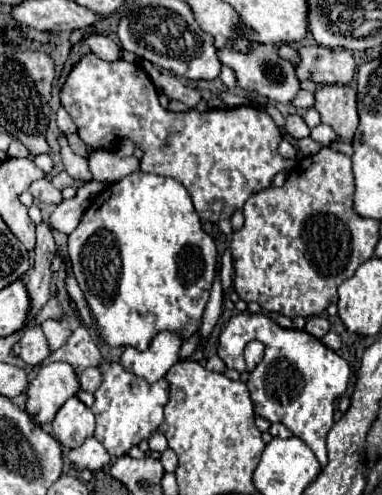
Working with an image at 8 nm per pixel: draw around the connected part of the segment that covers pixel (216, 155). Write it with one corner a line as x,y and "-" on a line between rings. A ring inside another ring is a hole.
95,53
85,55
69,73
63,89
61,89
61,105
67,109
67,113
73,117
77,125
77,133
93,151
113,151
119,147
119,139
131,139
135,147
143,149
143,157
139,163
139,171
173,177
181,181
193,199
193,205
201,217
201,221
219,223
221,219
229,219
235,211
241,211
245,201
263,189
269,189
273,183
273,177
281,171
291,171
295,161
285,159
279,155
277,147
281,141
279,129
275,121
255,107
233,107
233,109
209,109
209,111
197,111
189,109
185,113
173,113
169,109
163,109
159,105
159,95
155,85
151,83
149,75
141,71
137,63
127,63
125,59
117,59
113,63
107,63
99,59
-
173,117
179,117
185,121
185,125
179,125
179,131
175,131
175,125
169,125

